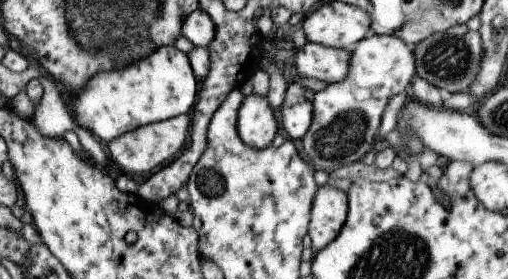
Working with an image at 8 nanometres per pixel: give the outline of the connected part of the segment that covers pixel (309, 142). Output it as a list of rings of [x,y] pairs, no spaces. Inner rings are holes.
[[[370,32],[351,50],[347,77],[315,94],[313,121],[298,142],[302,158],[315,171],[328,173],[364,159],[377,141],[381,115],[391,97],[409,91],[416,77],[414,51],[395,35]]]

